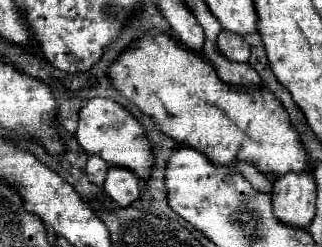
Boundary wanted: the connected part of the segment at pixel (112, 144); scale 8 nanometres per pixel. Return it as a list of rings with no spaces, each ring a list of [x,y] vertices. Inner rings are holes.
[[[89,99],[85,107],[79,111],[79,127],[75,133],[79,145],[89,155],[103,157],[109,165],[119,165],[131,169],[139,179],[147,179],[153,157],[151,157],[151,145],[147,137],[143,135],[143,127],[127,113],[125,107],[111,99]]]

